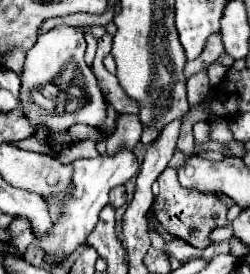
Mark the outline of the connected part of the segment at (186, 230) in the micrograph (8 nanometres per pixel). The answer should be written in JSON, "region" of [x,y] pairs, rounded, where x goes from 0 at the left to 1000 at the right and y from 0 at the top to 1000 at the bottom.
{"region":[[[664,613],[640,642],[632,642],[632,672],[640,672],[640,708],[616,737],[616,788],[640,810],[640,825],[680,847],[704,869],[744,876],[752,891],[768,891],[792,912],[816,912],[840,891],[840,847],[872,825],[904,825],[904,774],[912,759],[856,715],[856,708],[808,708],[792,693],[760,693],[760,686],[728,686],[712,672],[712,635],[696,613]]]}

